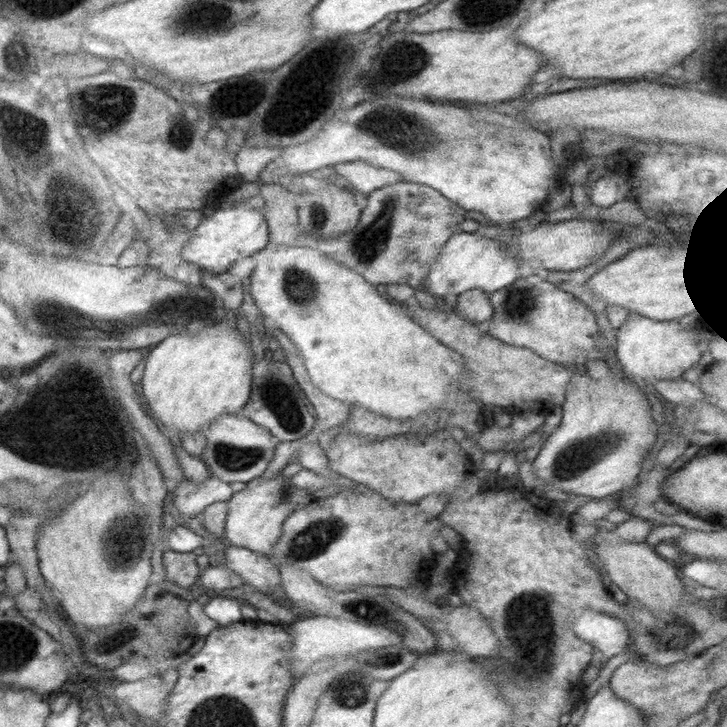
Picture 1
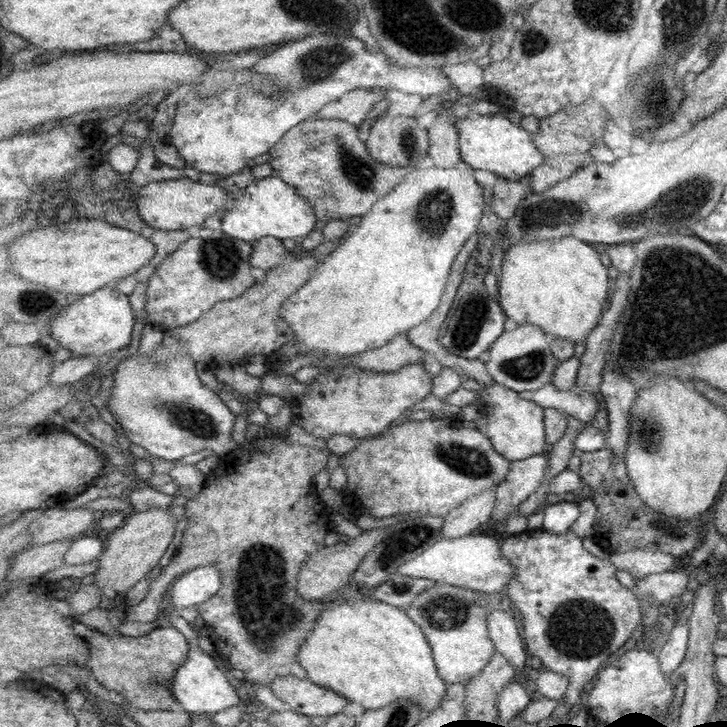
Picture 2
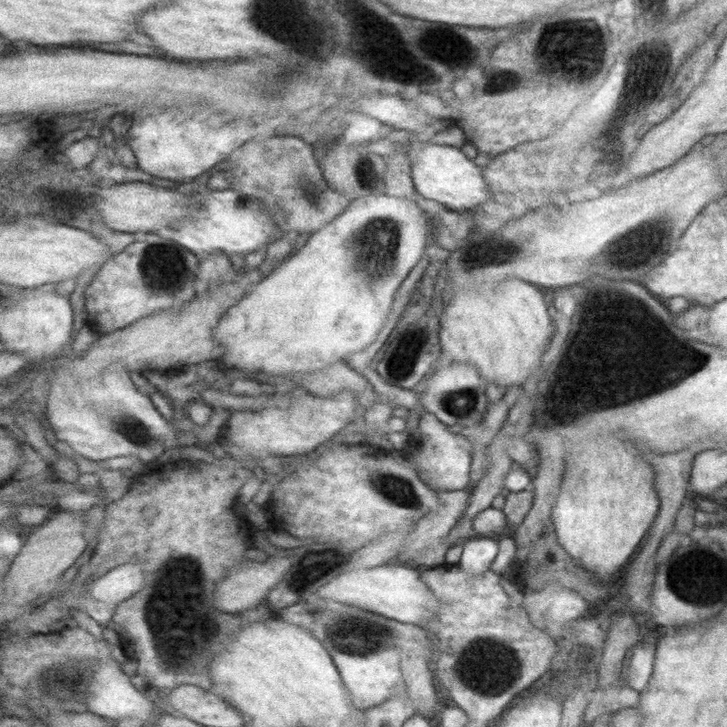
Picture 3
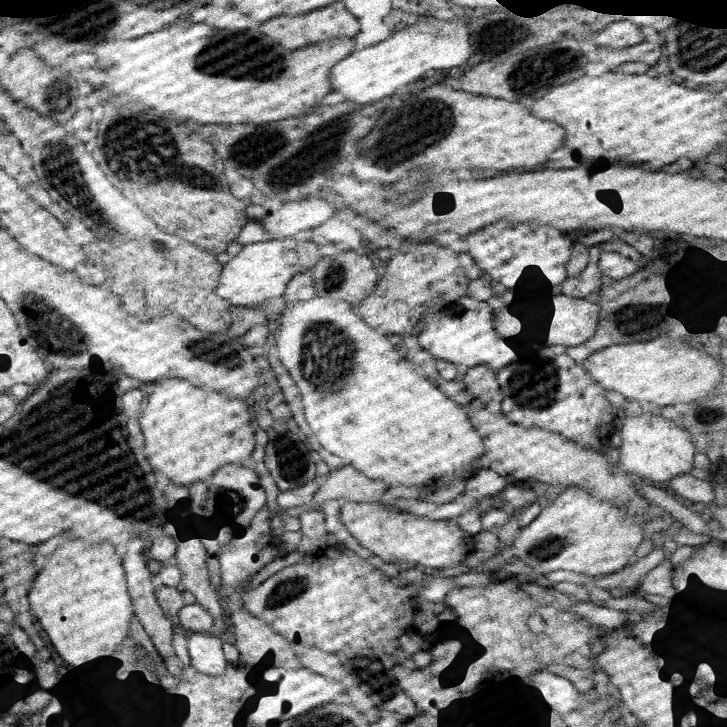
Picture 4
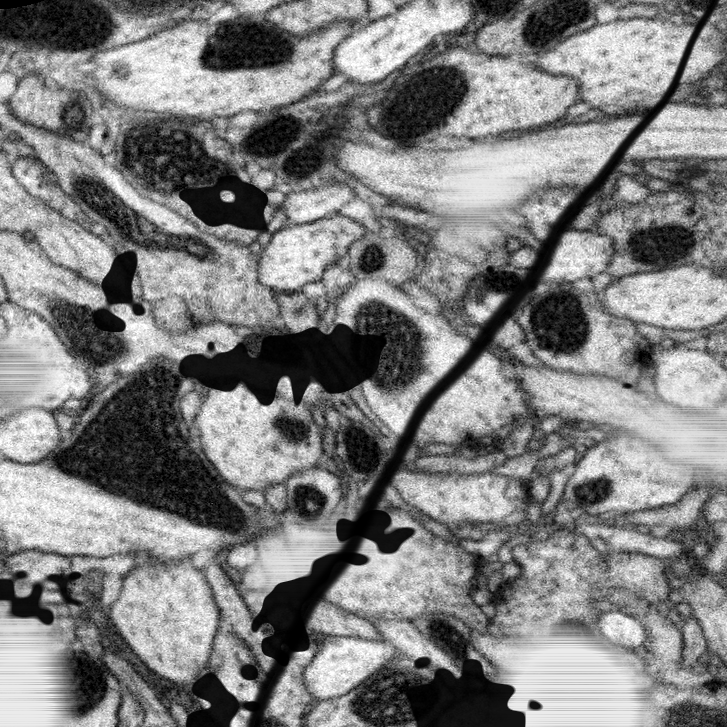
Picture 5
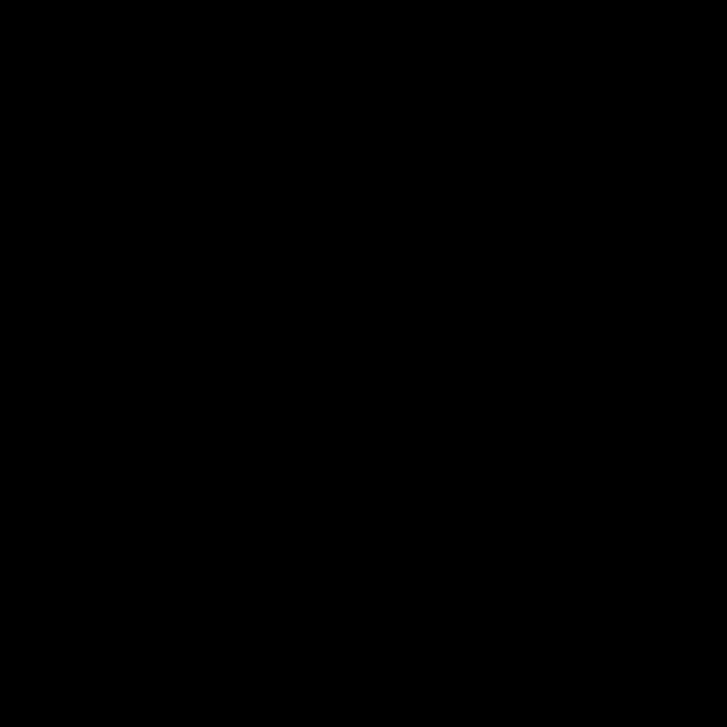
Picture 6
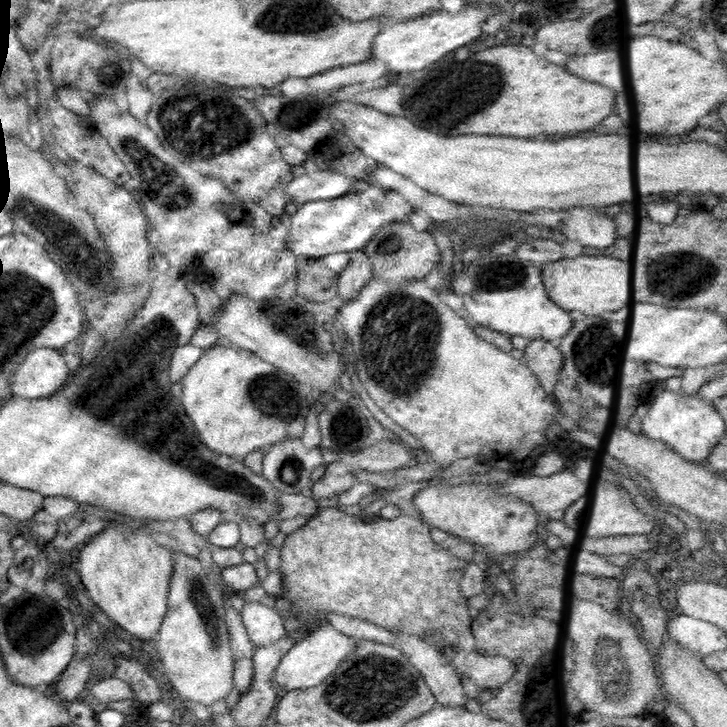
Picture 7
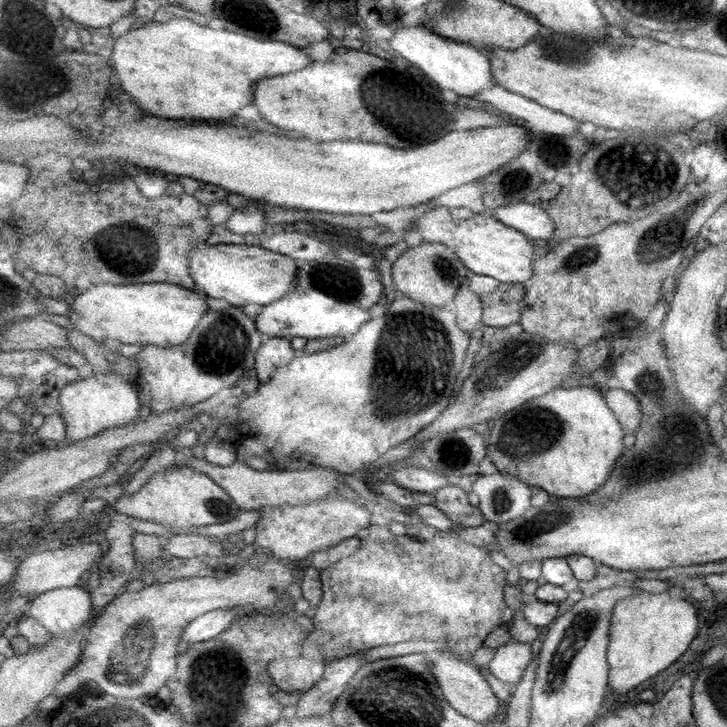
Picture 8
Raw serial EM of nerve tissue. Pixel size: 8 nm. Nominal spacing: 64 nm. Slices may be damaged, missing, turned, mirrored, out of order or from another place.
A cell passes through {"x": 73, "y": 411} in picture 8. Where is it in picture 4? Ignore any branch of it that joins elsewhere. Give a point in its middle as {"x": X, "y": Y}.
{"x": 651, "y": 448}

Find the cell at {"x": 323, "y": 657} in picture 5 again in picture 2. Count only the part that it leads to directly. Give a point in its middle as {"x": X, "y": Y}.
{"x": 476, "y": 562}

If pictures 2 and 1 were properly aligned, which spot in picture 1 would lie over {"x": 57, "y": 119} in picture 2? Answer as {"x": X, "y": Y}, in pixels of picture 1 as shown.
{"x": 661, "y": 144}

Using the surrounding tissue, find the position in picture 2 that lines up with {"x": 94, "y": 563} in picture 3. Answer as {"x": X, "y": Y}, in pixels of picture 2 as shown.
{"x": 178, "y": 562}

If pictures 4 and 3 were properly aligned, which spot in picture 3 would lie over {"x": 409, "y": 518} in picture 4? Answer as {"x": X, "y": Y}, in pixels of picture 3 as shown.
{"x": 281, "y": 412}

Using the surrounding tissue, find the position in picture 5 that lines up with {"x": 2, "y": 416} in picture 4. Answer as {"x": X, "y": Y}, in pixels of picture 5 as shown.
{"x": 58, "y": 432}

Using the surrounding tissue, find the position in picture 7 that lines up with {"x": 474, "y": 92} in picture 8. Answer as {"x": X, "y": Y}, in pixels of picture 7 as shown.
{"x": 380, "y": 71}

